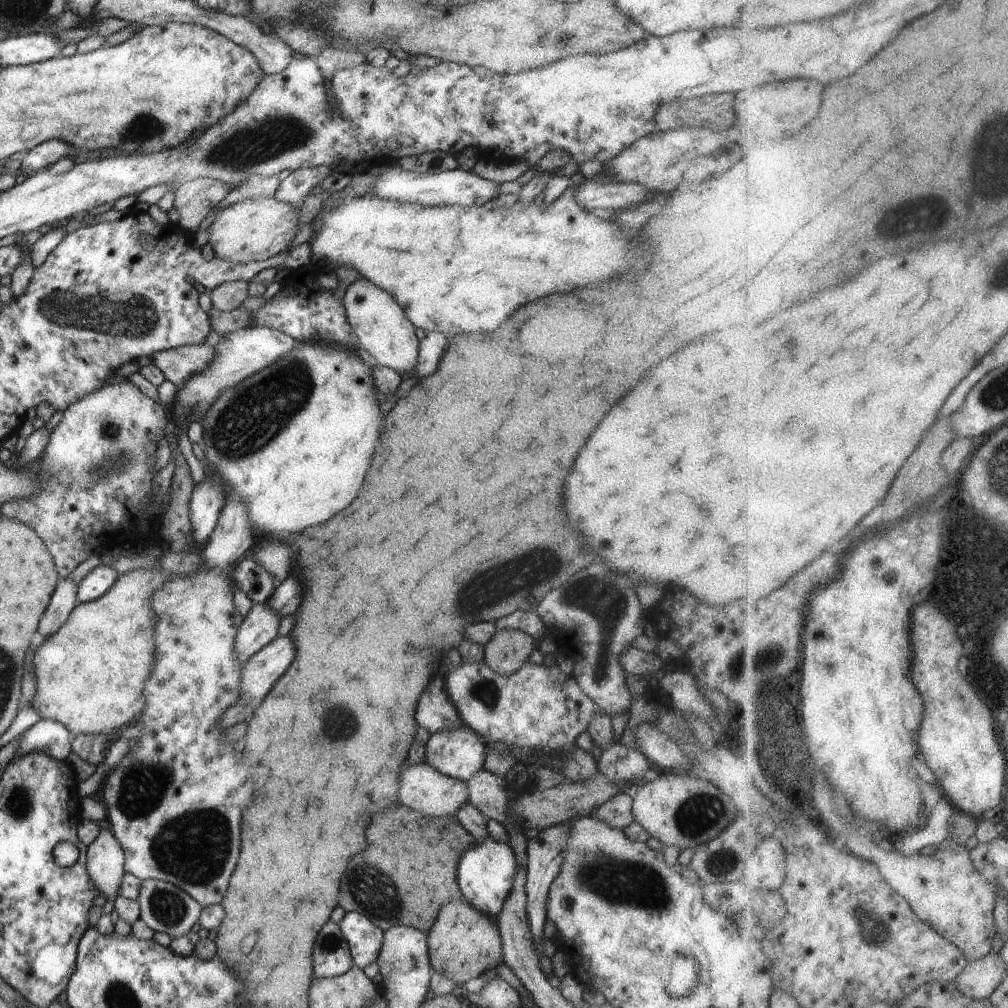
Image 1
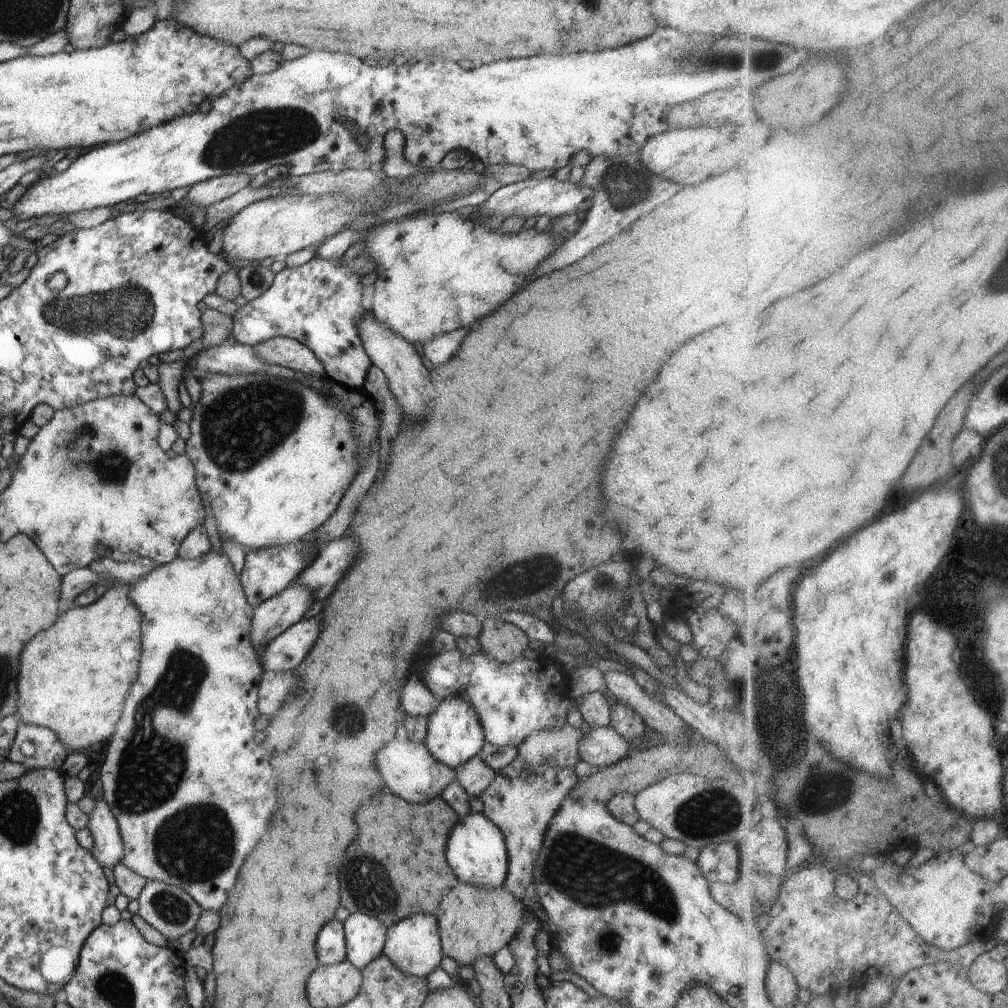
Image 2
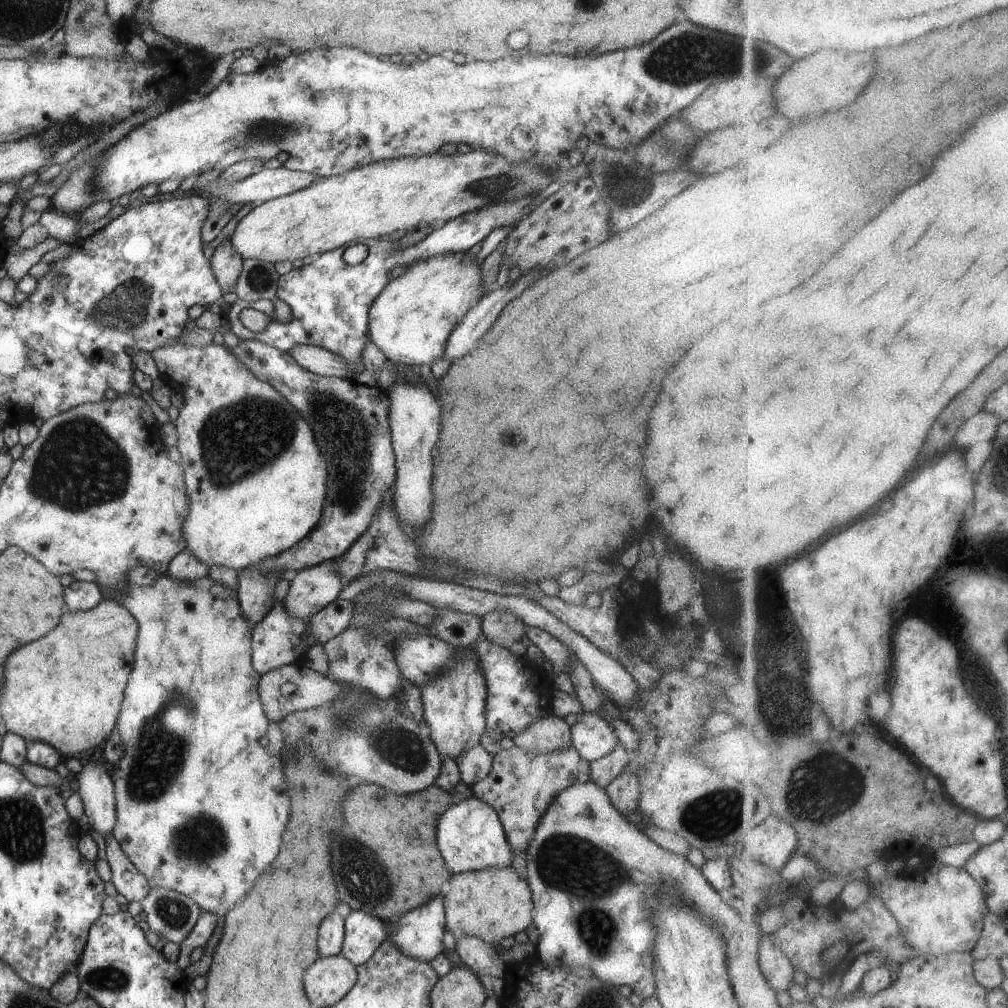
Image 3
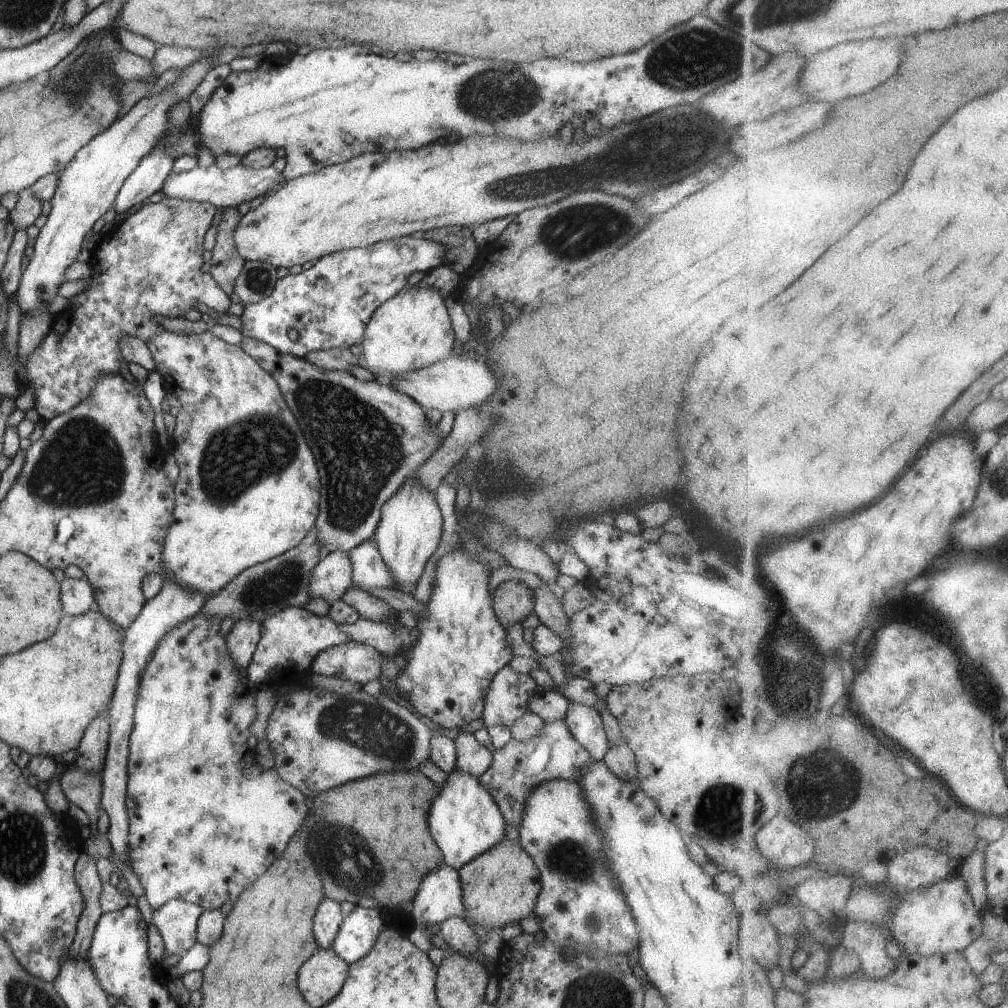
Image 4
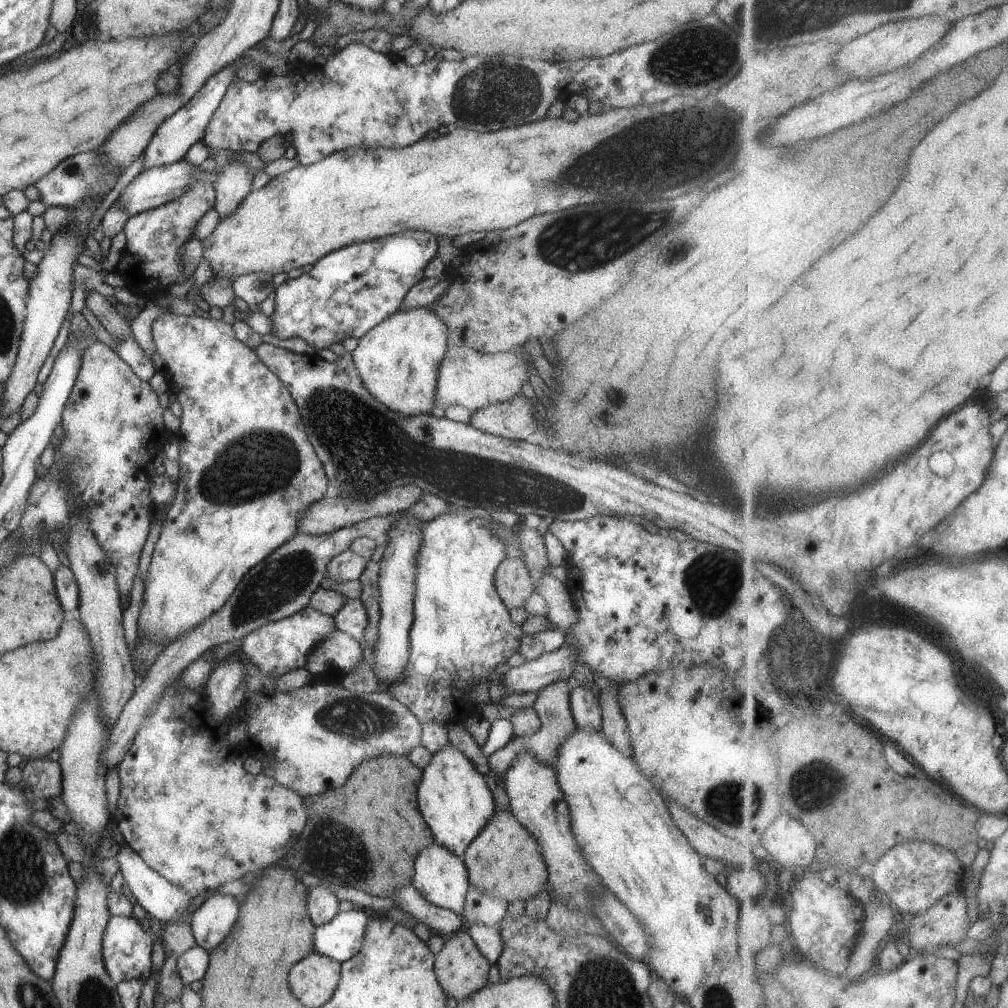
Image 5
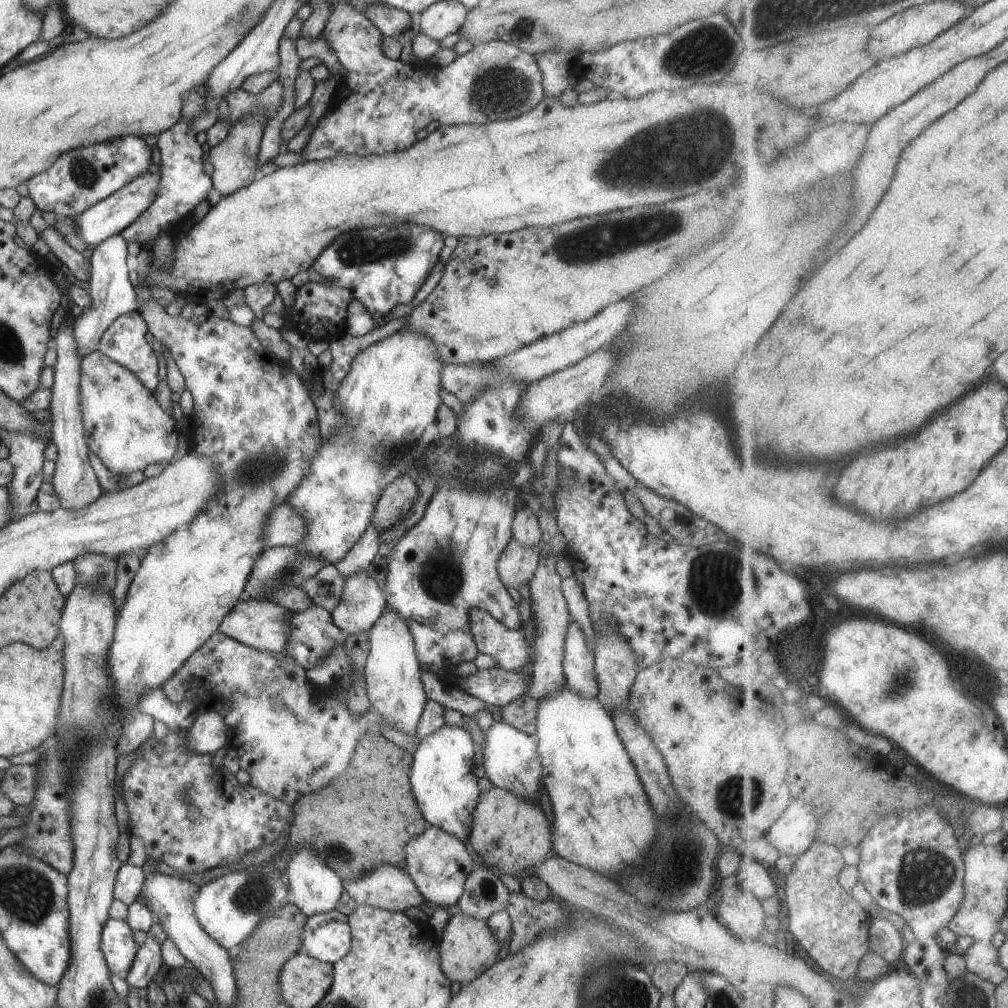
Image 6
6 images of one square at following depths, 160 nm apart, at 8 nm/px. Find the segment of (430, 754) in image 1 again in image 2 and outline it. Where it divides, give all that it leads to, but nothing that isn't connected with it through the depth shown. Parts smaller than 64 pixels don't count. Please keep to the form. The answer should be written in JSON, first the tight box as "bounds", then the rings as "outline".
{"bounds":[423,697,485,770],"outline":[[[452,697],[441,700],[436,710],[428,717],[428,728],[423,743],[436,761],[457,770],[461,764],[480,752],[485,743],[485,736],[472,705],[464,699]]]}

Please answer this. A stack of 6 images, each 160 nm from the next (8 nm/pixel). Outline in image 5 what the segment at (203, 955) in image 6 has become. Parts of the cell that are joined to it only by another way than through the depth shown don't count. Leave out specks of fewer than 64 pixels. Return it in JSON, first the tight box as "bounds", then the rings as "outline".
{"bounds":[114,843,192,925],"outline":[[[128,843],[119,848],[114,858],[118,863],[119,872],[128,884],[128,888],[130,888],[130,892],[136,897],[137,903],[143,906],[150,916],[160,919],[162,924],[165,925],[187,913],[192,900],[191,896],[179,886],[168,882],[166,877],[160,876],[158,872],[152,870]]]}

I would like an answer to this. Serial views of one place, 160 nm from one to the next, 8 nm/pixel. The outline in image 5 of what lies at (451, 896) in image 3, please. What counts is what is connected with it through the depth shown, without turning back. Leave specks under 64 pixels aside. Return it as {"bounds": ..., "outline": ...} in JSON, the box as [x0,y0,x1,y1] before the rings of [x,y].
{"bounds":[461,810,548,904],"outline":[[[510,810],[496,811],[486,828],[468,845],[461,859],[468,871],[469,883],[472,888],[479,889],[483,893],[508,902],[508,904],[514,900],[521,900],[525,903],[546,888],[548,873],[537,840],[516,820]]]}

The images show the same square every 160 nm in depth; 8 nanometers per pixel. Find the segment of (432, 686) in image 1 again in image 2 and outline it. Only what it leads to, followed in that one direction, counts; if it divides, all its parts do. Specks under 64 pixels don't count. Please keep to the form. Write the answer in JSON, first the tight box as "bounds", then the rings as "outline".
{"bounds":[399,675,441,719],"outline":[[[410,675],[399,690],[399,695],[403,709],[415,719],[418,716],[429,717],[441,701],[422,681]]]}

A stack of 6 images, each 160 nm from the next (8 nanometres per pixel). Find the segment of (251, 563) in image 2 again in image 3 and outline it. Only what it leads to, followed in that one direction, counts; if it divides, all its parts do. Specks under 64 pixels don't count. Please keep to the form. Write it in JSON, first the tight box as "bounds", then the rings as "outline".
{"bounds":[231,339,396,626],"outline":[[[250,339],[240,341],[231,353],[249,368],[251,373],[261,381],[271,384],[289,403],[306,418],[306,422],[312,426],[318,438],[320,452],[327,462],[327,491],[322,509],[322,516],[318,524],[310,531],[308,536],[299,540],[292,548],[282,551],[277,557],[264,559],[261,563],[246,567],[237,576],[237,597],[240,608],[245,617],[253,626],[260,622],[273,607],[277,600],[274,596],[274,587],[280,578],[285,578],[287,572],[297,573],[310,567],[316,567],[322,563],[332,562],[343,555],[358,540],[360,534],[366,532],[370,526],[370,520],[380,508],[382,500],[390,496],[390,486],[396,480],[396,458],[392,452],[392,439],[389,425],[389,397],[386,391],[378,387],[369,387],[358,383],[356,380],[336,377],[323,377],[313,372],[304,370],[291,356],[290,353],[282,352],[277,348],[262,344]]]}

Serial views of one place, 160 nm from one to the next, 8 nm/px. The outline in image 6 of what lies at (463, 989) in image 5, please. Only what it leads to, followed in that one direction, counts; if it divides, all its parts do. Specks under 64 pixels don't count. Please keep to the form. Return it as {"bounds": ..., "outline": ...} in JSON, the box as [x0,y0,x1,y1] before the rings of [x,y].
{"bounds":[439,912,501,984],"outline":[[[462,912],[449,918],[446,929],[439,939],[439,959],[444,976],[451,982],[470,984],[496,962],[501,946],[487,924],[484,919],[475,919]]]}

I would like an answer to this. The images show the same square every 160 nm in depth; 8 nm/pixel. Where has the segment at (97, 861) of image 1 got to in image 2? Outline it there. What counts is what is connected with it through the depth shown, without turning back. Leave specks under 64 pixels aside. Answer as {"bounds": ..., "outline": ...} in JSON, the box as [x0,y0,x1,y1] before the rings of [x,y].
{"bounds":[87,800,125,868],"outline":[[[96,800],[87,827],[93,836],[93,847],[89,850],[103,868],[113,868],[121,862],[125,853],[117,820],[106,801]]]}

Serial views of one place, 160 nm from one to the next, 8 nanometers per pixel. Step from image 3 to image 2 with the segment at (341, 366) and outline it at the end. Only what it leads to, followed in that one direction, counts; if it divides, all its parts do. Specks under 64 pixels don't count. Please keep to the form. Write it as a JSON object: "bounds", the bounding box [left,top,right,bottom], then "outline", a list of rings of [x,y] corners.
{"bounds":[252,336,326,376],"outline":[[[275,336],[258,344],[252,345],[252,350],[265,363],[281,366],[305,375],[326,376],[325,368],[320,359],[300,341]]]}

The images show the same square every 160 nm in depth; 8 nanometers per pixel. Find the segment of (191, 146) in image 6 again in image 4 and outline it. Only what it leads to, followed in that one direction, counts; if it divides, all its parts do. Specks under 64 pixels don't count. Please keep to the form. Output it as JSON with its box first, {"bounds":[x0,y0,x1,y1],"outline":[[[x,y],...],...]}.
{"bounds":[13,197,232,422],"outline":[[[166,197],[160,202],[142,205],[125,220],[118,220],[117,227],[113,226],[103,234],[91,253],[88,286],[68,299],[67,307],[58,313],[51,329],[26,358],[26,366],[18,361],[19,356],[13,364],[16,372],[20,372],[22,368],[26,370],[26,388],[34,388],[34,408],[43,422],[80,404],[97,385],[100,375],[115,375],[120,372],[122,362],[126,361],[119,345],[123,334],[147,343],[164,330],[158,322],[158,316],[184,318],[184,313],[194,308],[194,304],[206,304],[217,314],[227,312],[232,303],[230,297],[210,273],[202,271],[205,263],[202,257],[205,252],[202,246],[204,235],[212,226],[216,212],[218,208],[210,203]]]}

